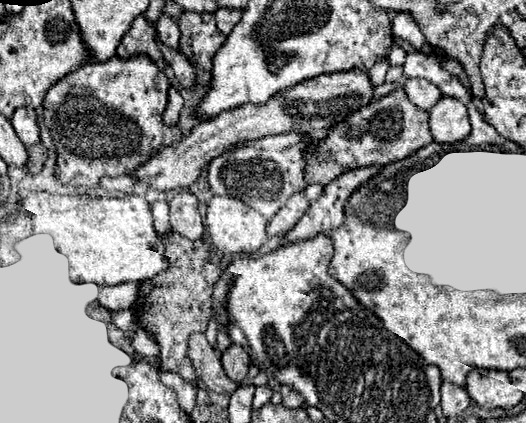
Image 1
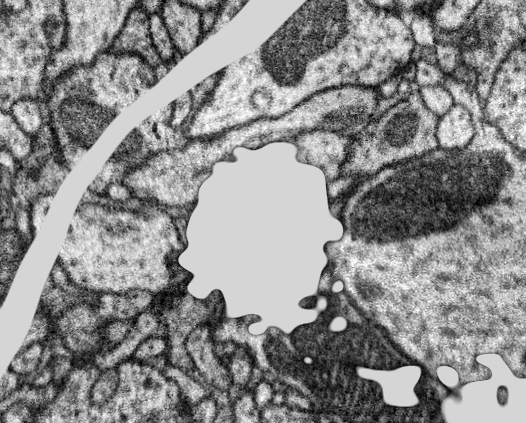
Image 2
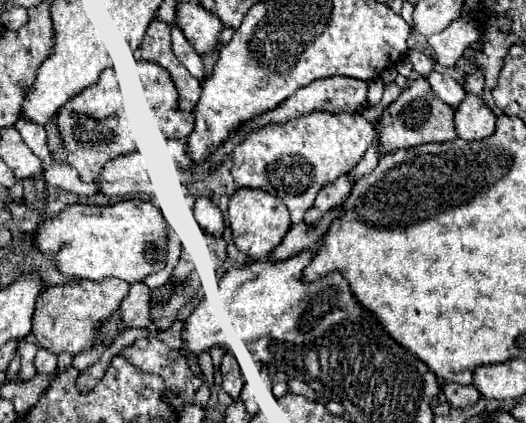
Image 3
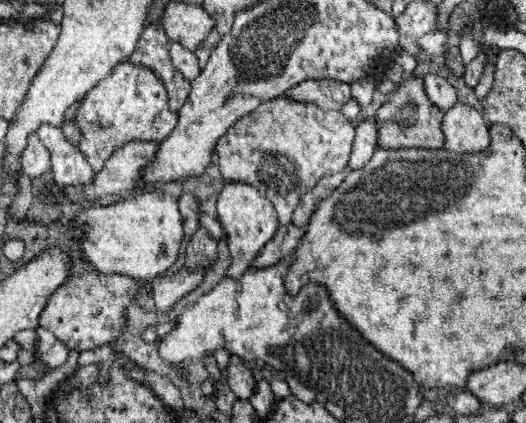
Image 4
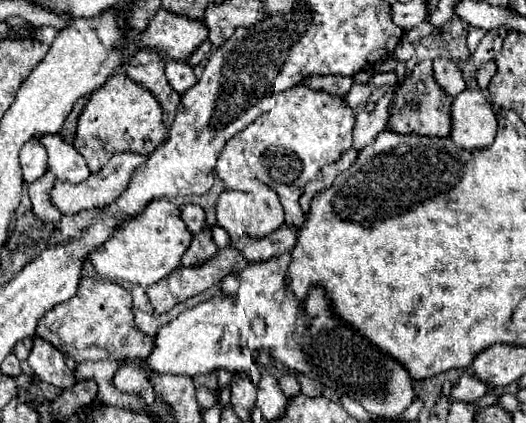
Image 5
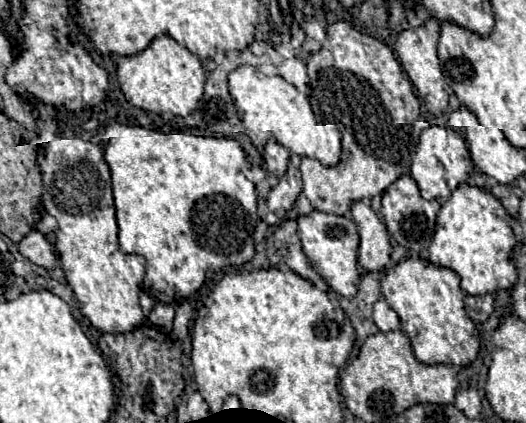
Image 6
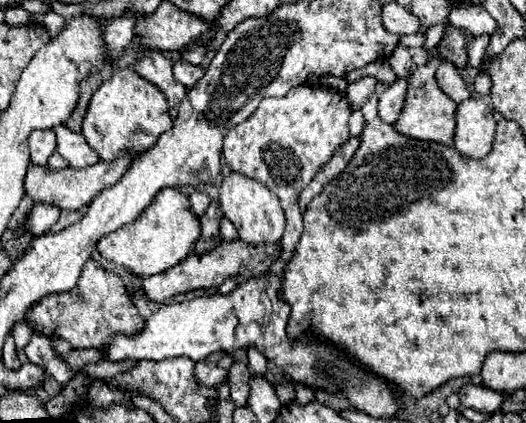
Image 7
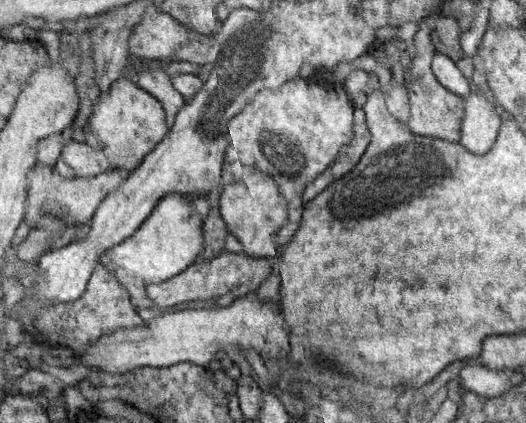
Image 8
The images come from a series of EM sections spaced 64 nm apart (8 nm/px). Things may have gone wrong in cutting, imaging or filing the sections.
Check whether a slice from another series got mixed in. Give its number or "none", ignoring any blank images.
6

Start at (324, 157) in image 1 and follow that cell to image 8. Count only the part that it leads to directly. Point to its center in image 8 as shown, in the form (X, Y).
(436, 113)

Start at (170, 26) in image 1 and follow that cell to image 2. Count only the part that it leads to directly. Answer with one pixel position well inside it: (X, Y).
(161, 40)

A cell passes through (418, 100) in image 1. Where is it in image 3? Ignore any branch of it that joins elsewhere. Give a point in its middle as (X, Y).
(448, 89)

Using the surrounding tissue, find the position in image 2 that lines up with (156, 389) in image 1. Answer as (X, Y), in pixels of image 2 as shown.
(158, 387)

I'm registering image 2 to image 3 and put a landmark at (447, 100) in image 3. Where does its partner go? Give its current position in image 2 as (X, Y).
(439, 108)

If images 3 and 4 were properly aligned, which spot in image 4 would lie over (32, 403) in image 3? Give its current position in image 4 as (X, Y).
(43, 395)

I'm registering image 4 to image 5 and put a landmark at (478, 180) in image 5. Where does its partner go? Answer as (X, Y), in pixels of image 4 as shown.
(476, 192)

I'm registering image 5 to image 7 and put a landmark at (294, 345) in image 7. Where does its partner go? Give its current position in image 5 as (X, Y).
(301, 338)

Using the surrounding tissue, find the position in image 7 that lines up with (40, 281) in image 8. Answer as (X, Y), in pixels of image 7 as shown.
(33, 266)

